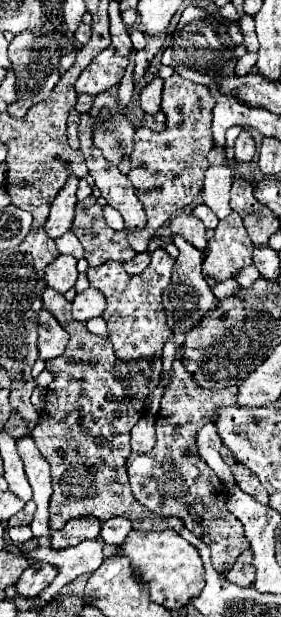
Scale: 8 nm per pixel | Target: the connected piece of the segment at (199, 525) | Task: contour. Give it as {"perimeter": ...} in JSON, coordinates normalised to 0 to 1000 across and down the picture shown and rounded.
{"perimeter":[[[633,561],[626,567],[626,583],[612,587],[612,616],[591,629],[591,639],[577,645],[577,661],[569,671],[555,674],[555,723],[534,733],[491,736],[491,733],[463,733],[456,746],[448,746],[448,759],[456,759],[456,771],[463,771],[463,788],[477,797],[477,807],[512,817],[527,827],[569,833],[569,836],[626,836],[655,846],[655,853],[705,869],[747,891],[754,891],[754,917],[769,921],[769,927],[783,934],[804,934],[804,927],[819,927],[819,921],[833,917],[840,904],[868,895],[890,891],[890,882],[868,869],[861,849],[811,830],[804,823],[804,791],[797,784],[776,778],[776,771],[754,765],[754,759],[740,759],[740,752],[719,746],[719,739],[705,736],[698,726],[698,703],[719,690],[733,690],[740,684],[762,684],[762,674],[776,674],[776,661],[790,658],[840,658],[840,642],[847,642],[847,626],[819,626],[797,632],[733,632],[712,629],[698,622],[698,616],[683,616],[683,606],[669,609],[669,600],[648,587],[655,580],[655,564]]]}

